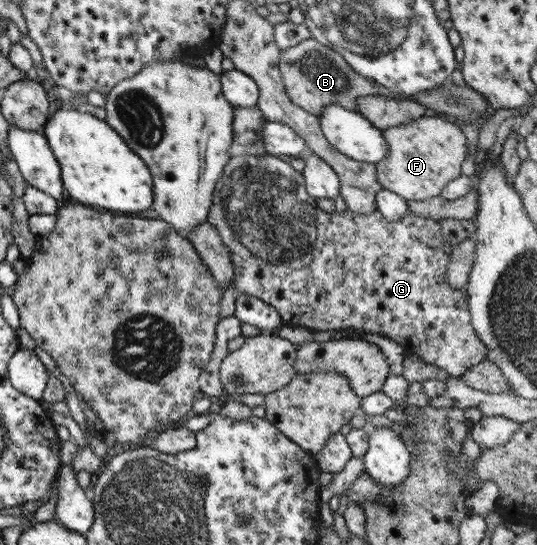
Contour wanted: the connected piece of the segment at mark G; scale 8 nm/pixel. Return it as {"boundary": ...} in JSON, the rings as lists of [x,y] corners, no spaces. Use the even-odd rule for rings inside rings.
{"boundary":[[[267,154],[261,157],[240,155],[240,157],[229,158],[219,179],[216,181],[211,200],[212,205],[209,207],[206,220],[212,225],[211,227],[214,227],[222,244],[227,247],[230,253],[229,257],[233,263],[233,274],[235,275],[234,293],[236,293],[236,297],[251,295],[270,304],[278,312],[278,316],[280,316],[280,320],[284,325],[300,325],[312,332],[352,328],[357,333],[363,331],[370,334],[377,333],[388,337],[394,343],[398,343],[403,348],[405,356],[417,355],[424,363],[436,365],[436,367],[449,374],[451,378],[459,378],[469,367],[476,365],[485,358],[487,349],[480,339],[475,337],[464,291],[456,289],[454,292],[446,281],[446,266],[450,255],[442,250],[444,243],[439,235],[438,223],[434,220],[416,216],[410,210],[407,210],[396,221],[384,219],[378,210],[374,210],[368,215],[352,213],[347,209],[342,213],[336,211],[326,213],[319,209],[314,198],[306,193],[301,173],[290,167],[288,159],[268,156]]]}

